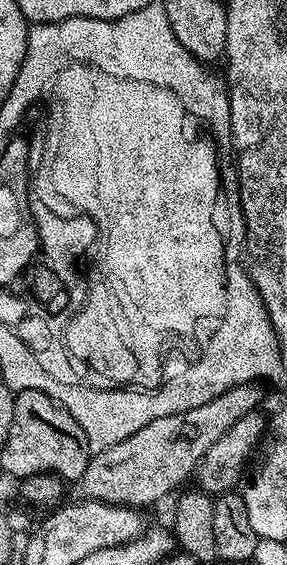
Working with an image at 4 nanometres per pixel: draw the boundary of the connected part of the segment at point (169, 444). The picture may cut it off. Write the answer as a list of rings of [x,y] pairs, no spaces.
[[[243,382],[226,389],[205,405],[181,414],[152,421],[131,437],[94,454],[81,479],[72,484],[72,498],[109,502],[144,508],[167,496],[179,483],[196,472],[199,461],[221,436],[232,429],[245,414],[256,412],[264,397],[260,382]]]

